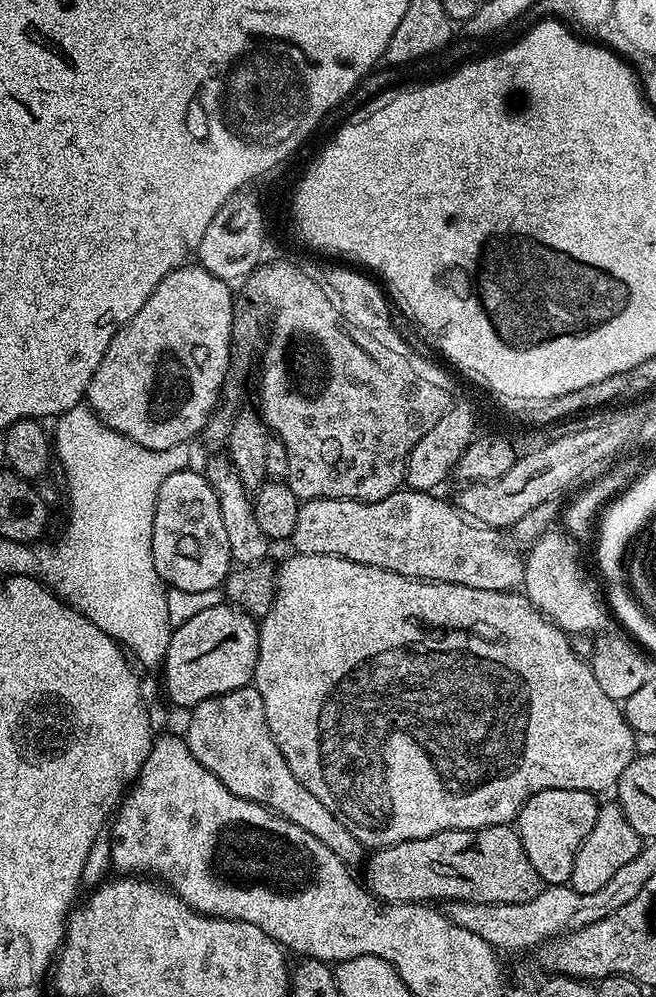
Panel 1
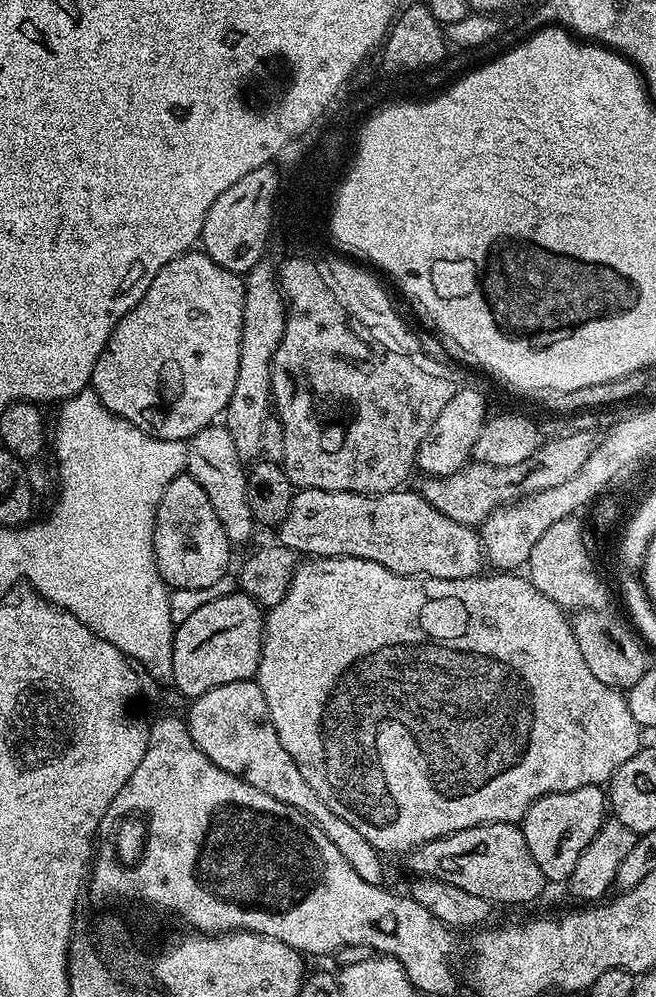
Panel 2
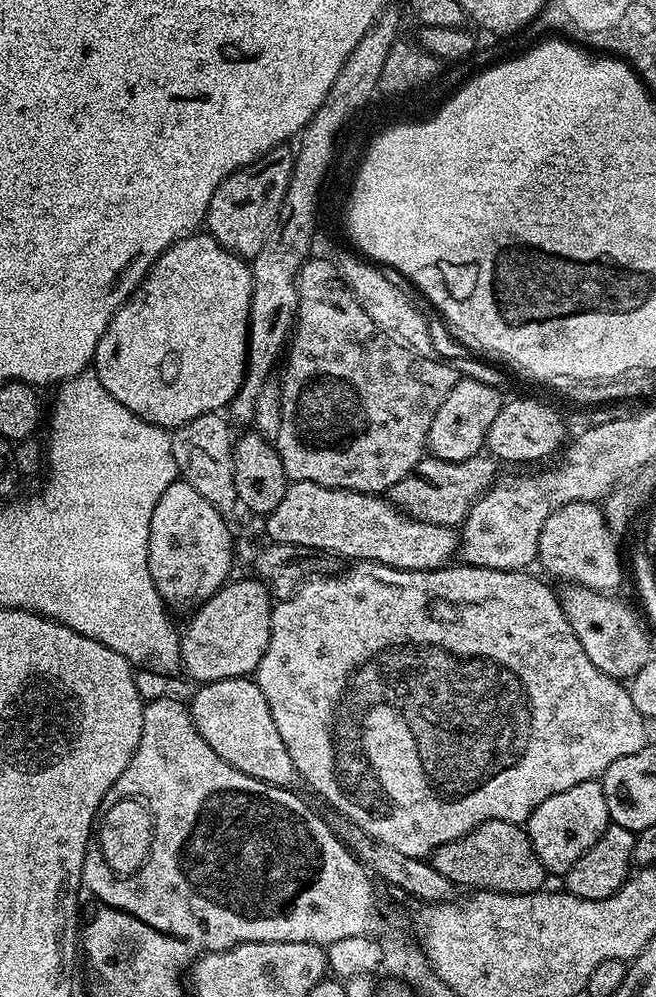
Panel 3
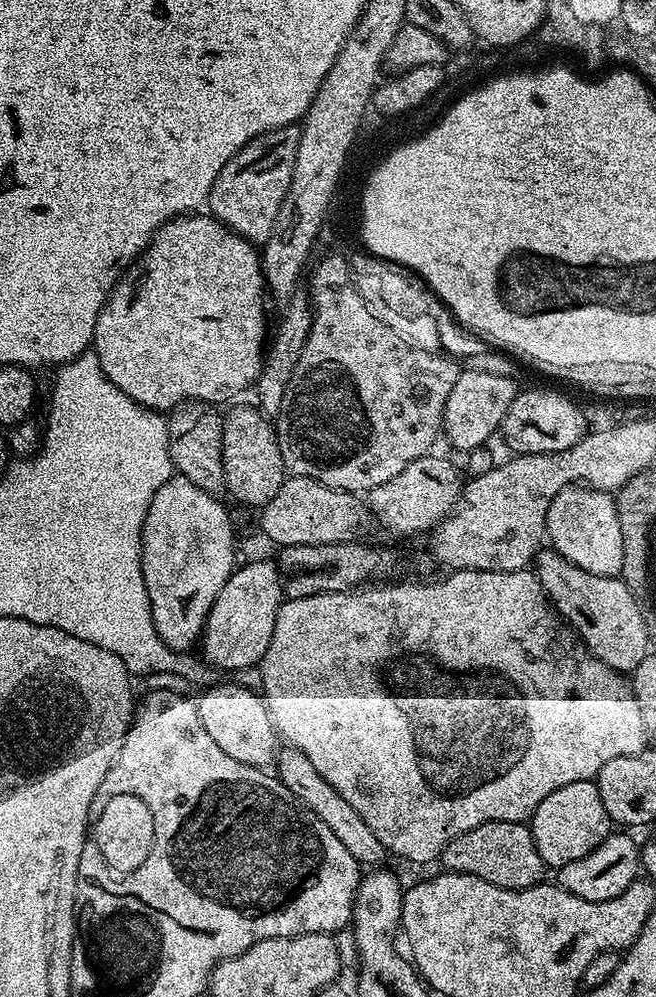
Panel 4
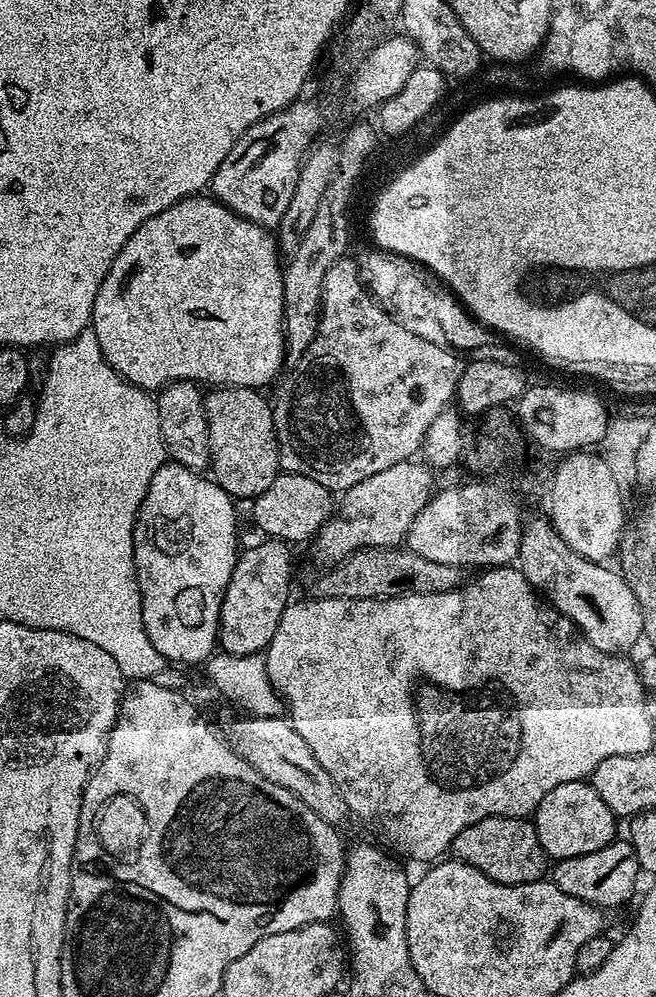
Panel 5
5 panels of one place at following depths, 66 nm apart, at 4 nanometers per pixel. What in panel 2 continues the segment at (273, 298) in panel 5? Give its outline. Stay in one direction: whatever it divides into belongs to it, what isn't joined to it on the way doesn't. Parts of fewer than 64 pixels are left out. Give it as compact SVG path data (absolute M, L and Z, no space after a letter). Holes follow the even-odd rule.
M189 250L183 256L176 256L150 282L150 290L134 306L134 310L127 312L118 322L118 326L110 334L98 362L94 366L91 391L98 394L102 406L113 412L118 418L138 426L148 436L157 436L163 440L183 440L188 442L192 436L203 428L221 419L224 407L230 402L230 394L234 394L234 382L238 379L238 358L240 357L240 343L242 342L242 314L244 313L244 280L237 273L218 266L218 262L204 253L203 250Z

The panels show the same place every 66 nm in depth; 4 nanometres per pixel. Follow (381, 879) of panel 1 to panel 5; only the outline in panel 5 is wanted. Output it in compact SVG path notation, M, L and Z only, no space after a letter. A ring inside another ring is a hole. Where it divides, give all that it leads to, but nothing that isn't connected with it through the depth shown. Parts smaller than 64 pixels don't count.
M491 816L466 826L454 838L450 852L463 864L482 870L486 878L503 884L529 884L545 879L550 868L550 858L542 850L542 842L538 842L535 823L519 816Z

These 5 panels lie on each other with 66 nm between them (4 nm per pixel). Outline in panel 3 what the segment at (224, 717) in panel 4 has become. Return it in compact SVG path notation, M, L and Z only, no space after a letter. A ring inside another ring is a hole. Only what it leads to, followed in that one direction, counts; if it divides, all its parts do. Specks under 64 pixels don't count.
M220 679L201 685L196 691L188 708L192 721L206 744L220 758L267 784L291 787L297 781L293 759L274 724L266 696L253 679Z

